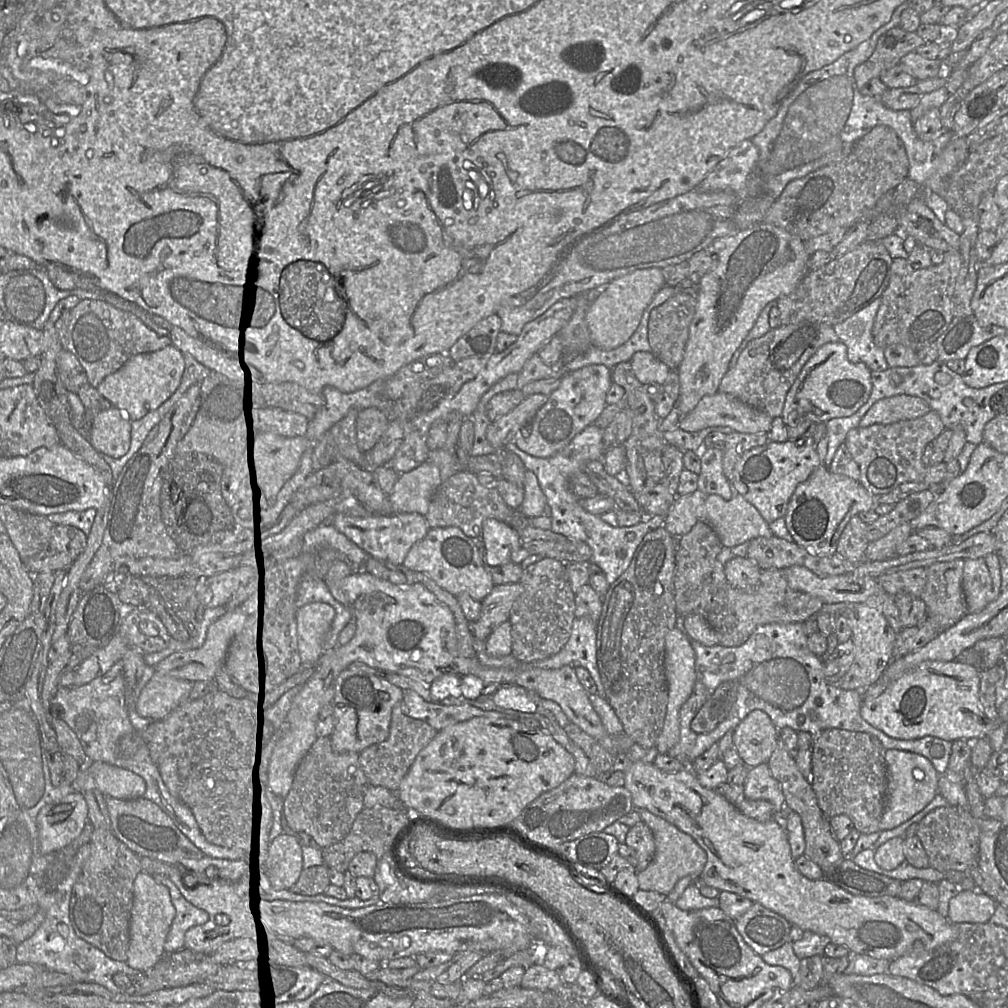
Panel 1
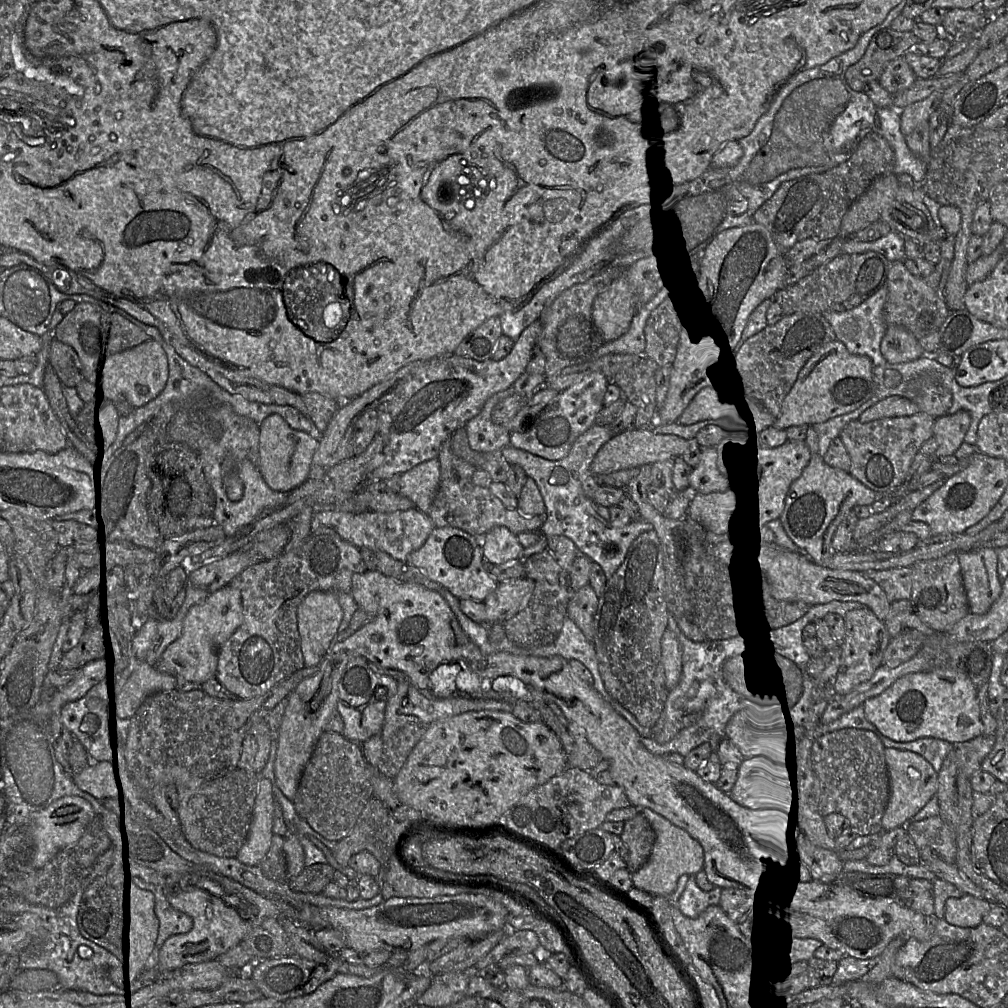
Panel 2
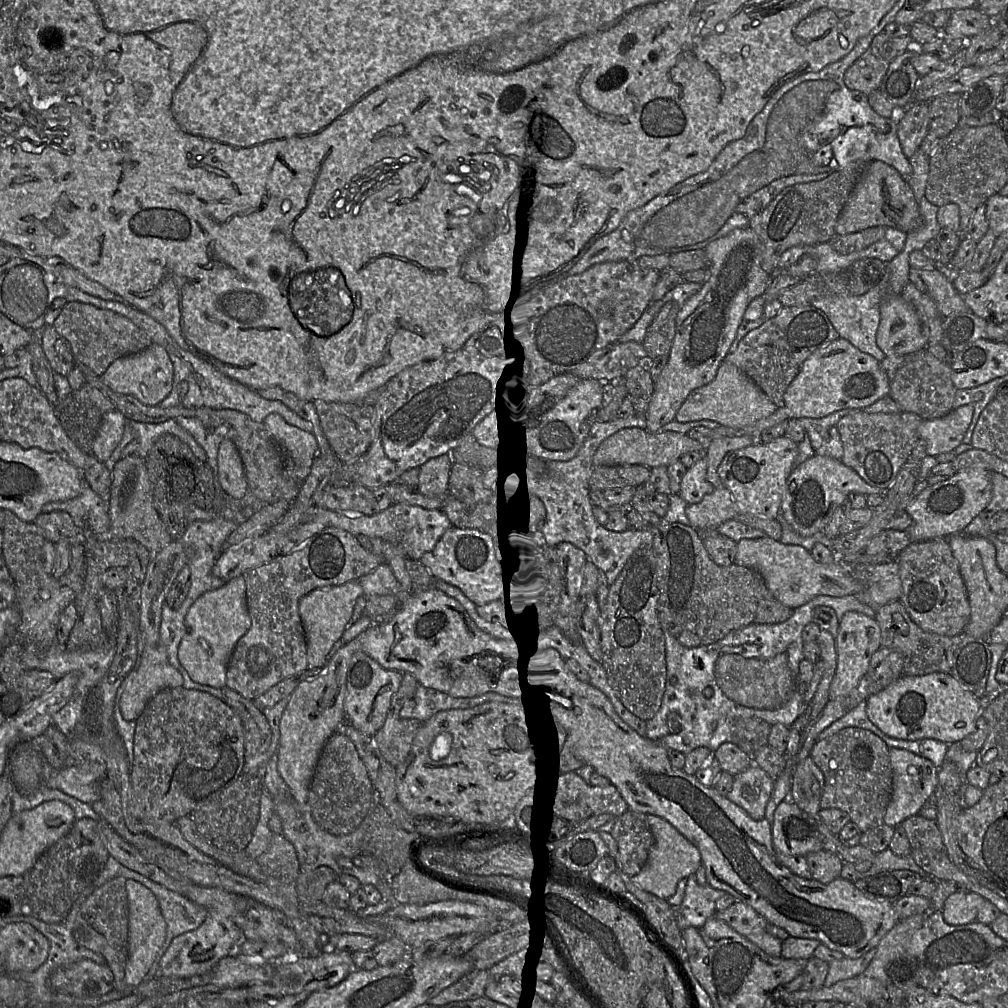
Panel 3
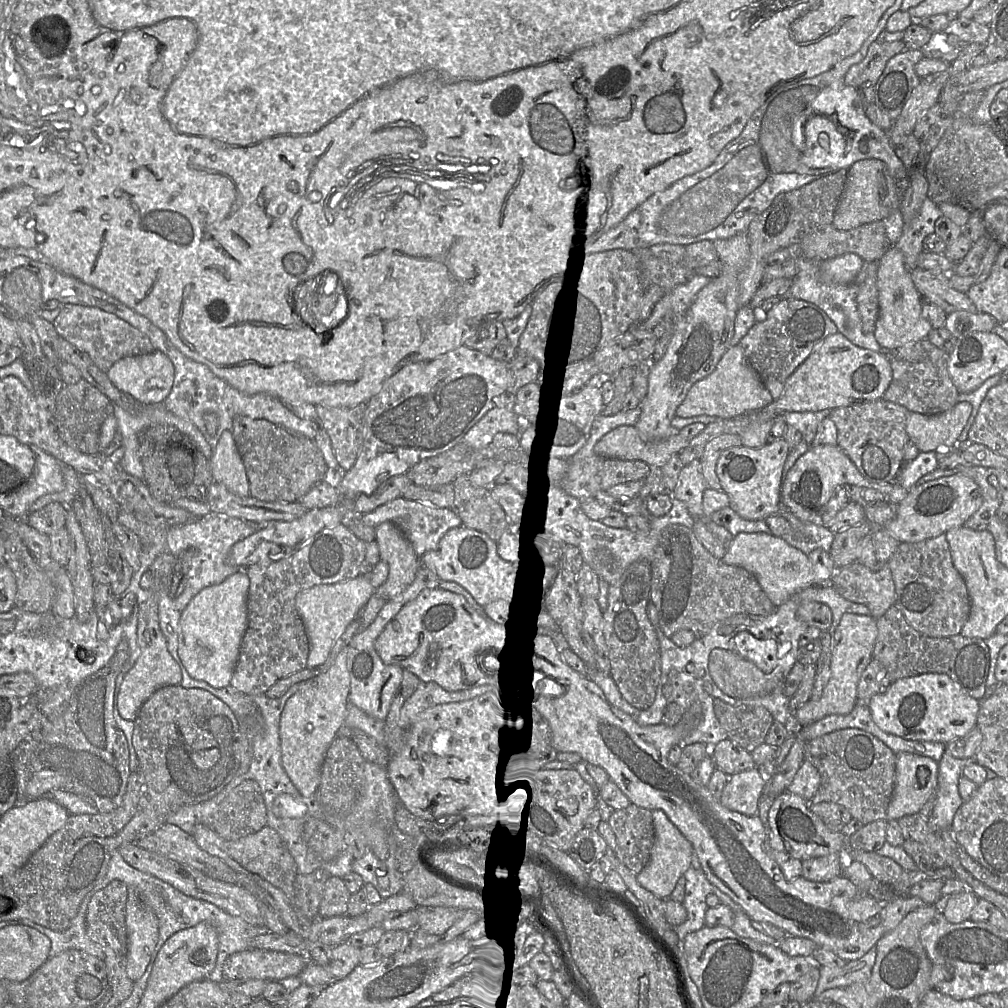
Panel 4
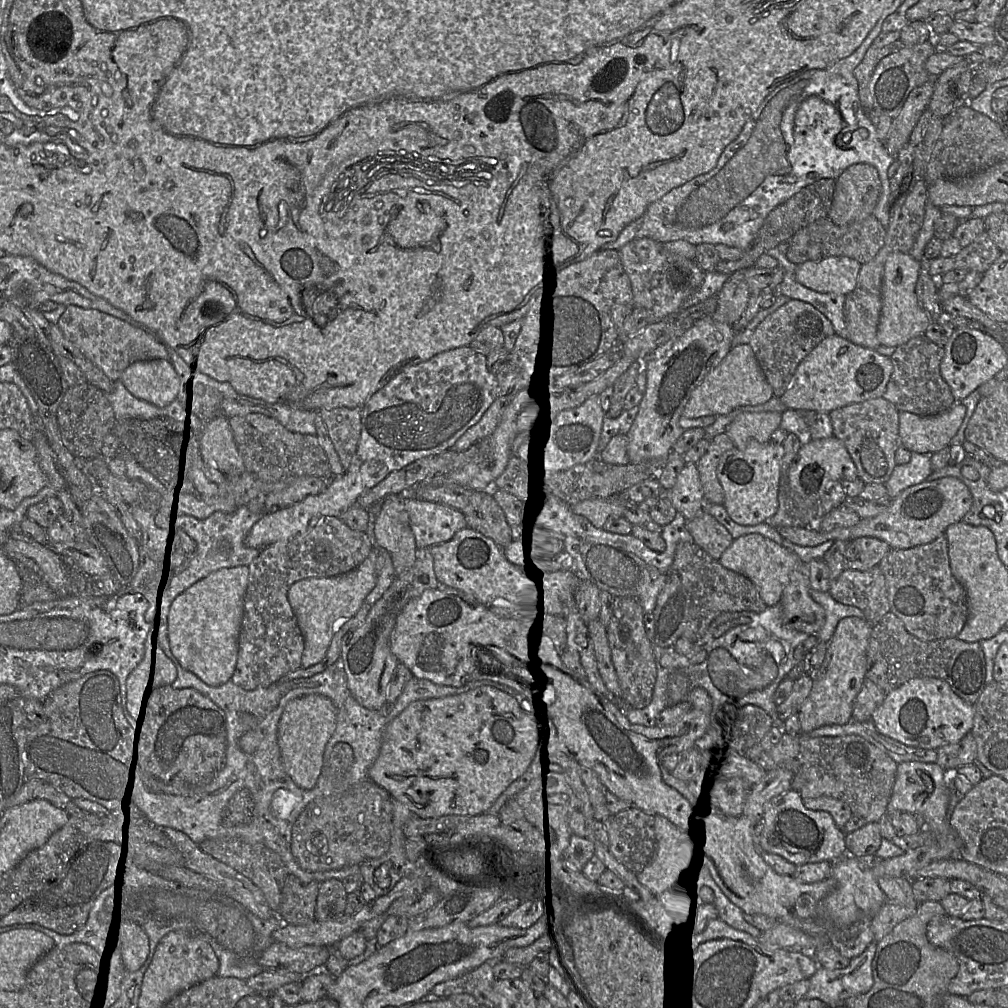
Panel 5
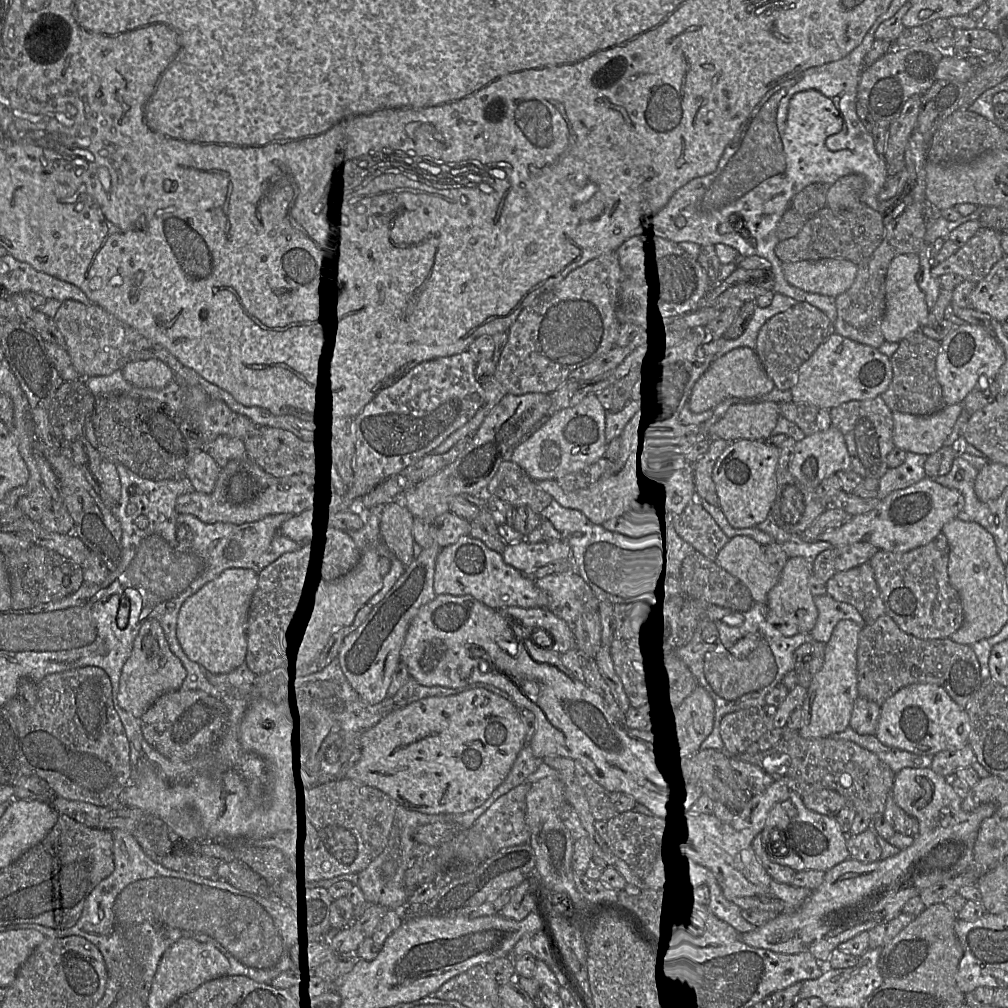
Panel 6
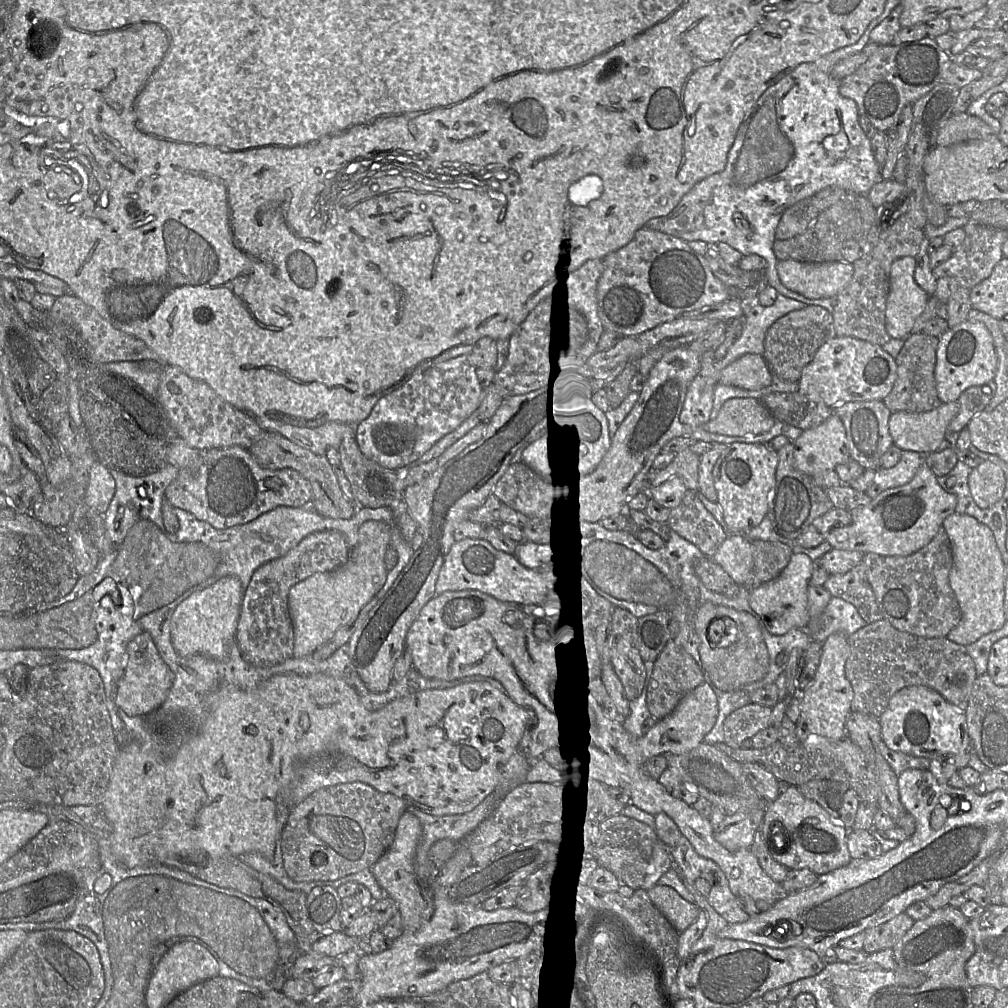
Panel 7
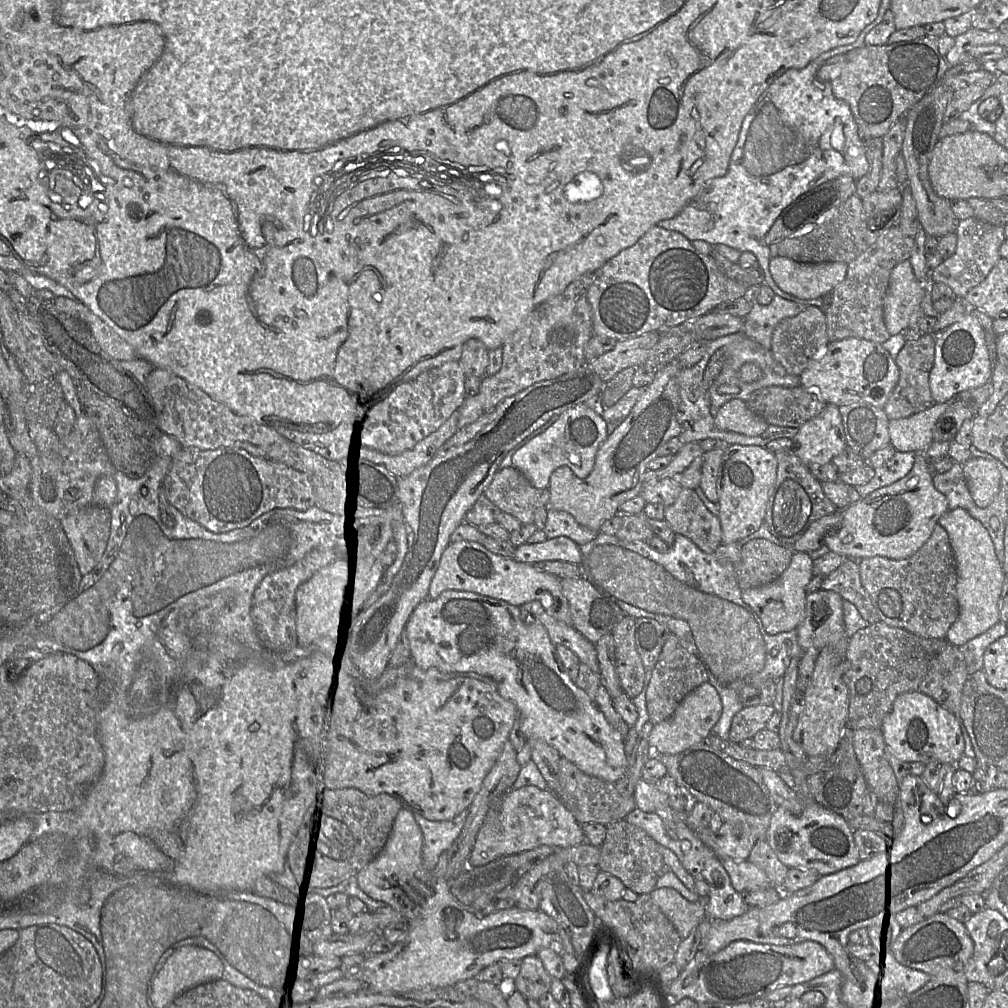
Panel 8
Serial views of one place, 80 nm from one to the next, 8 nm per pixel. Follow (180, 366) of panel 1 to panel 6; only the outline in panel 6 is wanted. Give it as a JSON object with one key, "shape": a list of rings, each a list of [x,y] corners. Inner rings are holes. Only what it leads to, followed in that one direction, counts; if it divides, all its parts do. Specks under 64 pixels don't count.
{"shape":[[[156,358],[129,362],[121,371],[127,382],[140,388],[162,389],[173,381],[170,367]]]}

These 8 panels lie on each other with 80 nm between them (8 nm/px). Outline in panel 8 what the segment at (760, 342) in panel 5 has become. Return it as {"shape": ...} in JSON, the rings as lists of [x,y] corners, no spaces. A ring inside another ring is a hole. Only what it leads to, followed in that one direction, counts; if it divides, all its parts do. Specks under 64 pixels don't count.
{"shape":[[[808,306],[796,316],[781,320],[773,330],[771,353],[790,375],[800,376],[810,360],[818,356],[829,343],[824,308]]]}

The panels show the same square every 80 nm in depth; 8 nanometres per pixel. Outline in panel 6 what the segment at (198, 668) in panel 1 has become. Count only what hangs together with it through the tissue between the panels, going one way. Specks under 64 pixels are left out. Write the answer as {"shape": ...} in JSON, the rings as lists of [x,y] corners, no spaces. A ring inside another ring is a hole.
{"shape":[[[226,569],[189,596],[176,620],[176,638],[186,657],[210,674],[226,674],[243,661],[242,631],[252,593],[253,571]]]}

